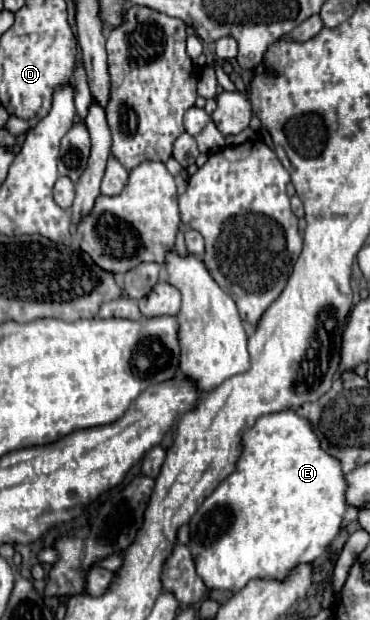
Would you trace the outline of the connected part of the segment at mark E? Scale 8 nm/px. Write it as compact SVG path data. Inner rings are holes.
M293 409L259 417L253 429L243 437L243 453L237 461L237 469L201 503L189 523L189 549L195 557L197 575L209 589L237 593L251 579L281 579L295 565L317 561L341 531L349 507L345 491L347 479L341 471L341 463L321 449L309 419L299 417Z

